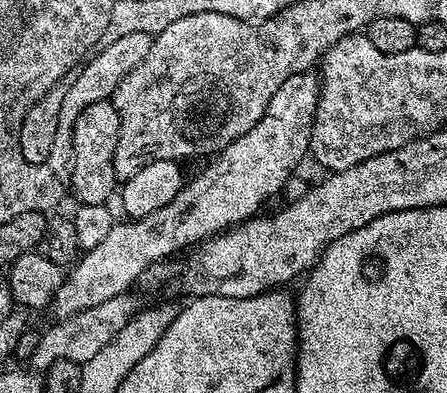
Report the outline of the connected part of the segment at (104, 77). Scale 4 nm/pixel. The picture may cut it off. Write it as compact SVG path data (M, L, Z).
M124 34L106 42L102 49L83 66L78 72L78 77L74 81L66 84L64 94L64 104L60 109L60 120L56 131L56 144L58 146L69 146L72 142L72 130L76 126L76 118L80 118L80 110L85 110L87 106L92 106L92 102L109 100L113 97L116 86L126 75L148 54L152 38L148 34Z

